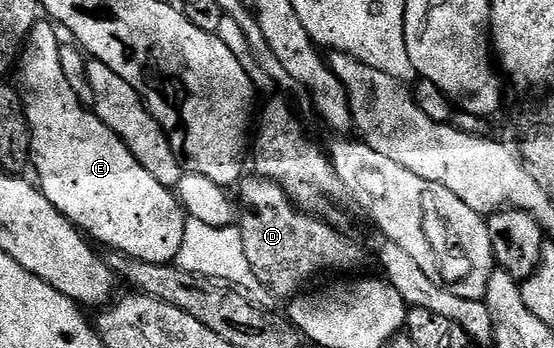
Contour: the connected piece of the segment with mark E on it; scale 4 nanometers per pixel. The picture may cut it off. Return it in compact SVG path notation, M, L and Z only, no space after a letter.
M40 18L33 26L28 35L27 40L24 41L22 51L18 57L18 70L20 68L20 80L18 79L18 87L20 89L20 98L24 102L24 112L28 115L28 125L32 127L32 159L31 163L36 164L36 176L38 187L43 192L44 197L50 201L56 209L63 214L66 219L72 224L75 224L81 232L87 234L93 241L102 240L109 244L112 250L125 256L132 256L136 260L145 260L146 262L154 262L155 264L170 264L175 261L178 250L182 246L182 238L184 237L184 222L186 213L177 197L174 195L173 189L163 188L156 179L154 179L149 172L134 158L134 154L127 146L121 142L119 136L115 136L112 131L101 122L100 117L96 115L91 107L84 108L81 93L74 91L70 82L67 81L66 74L62 70L62 61L59 58L59 50L62 45L61 38L56 37L58 28L51 19Z

